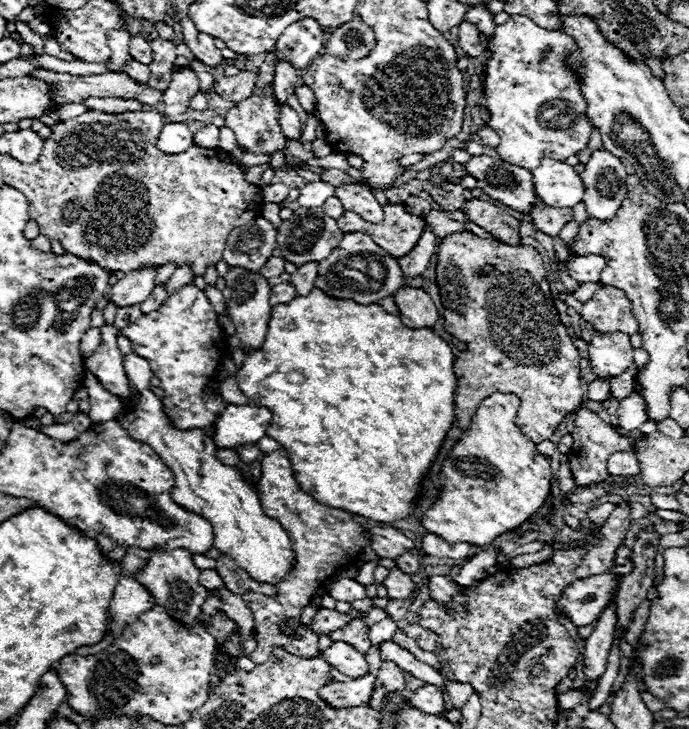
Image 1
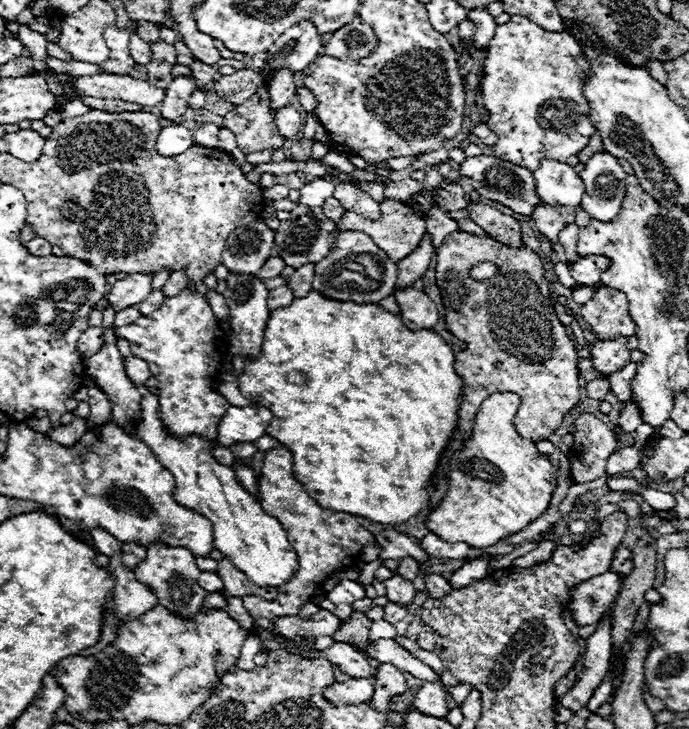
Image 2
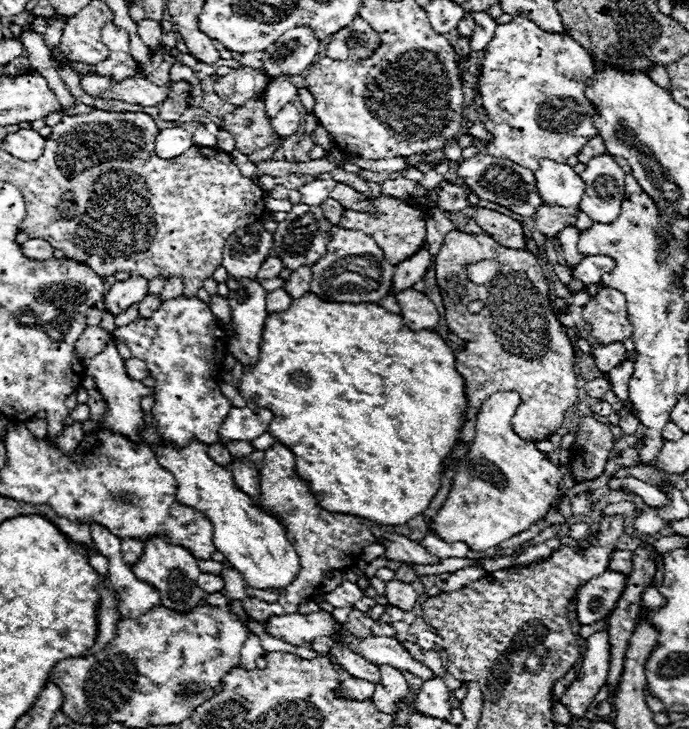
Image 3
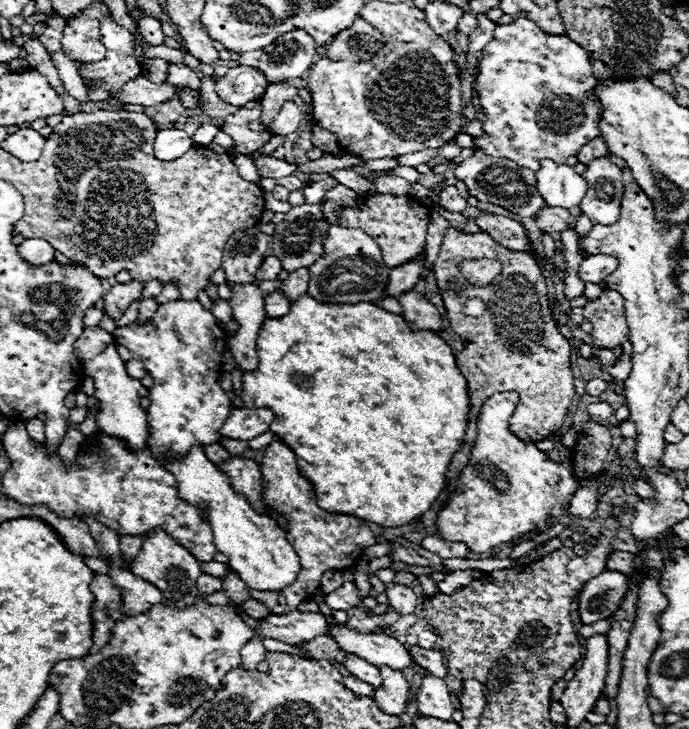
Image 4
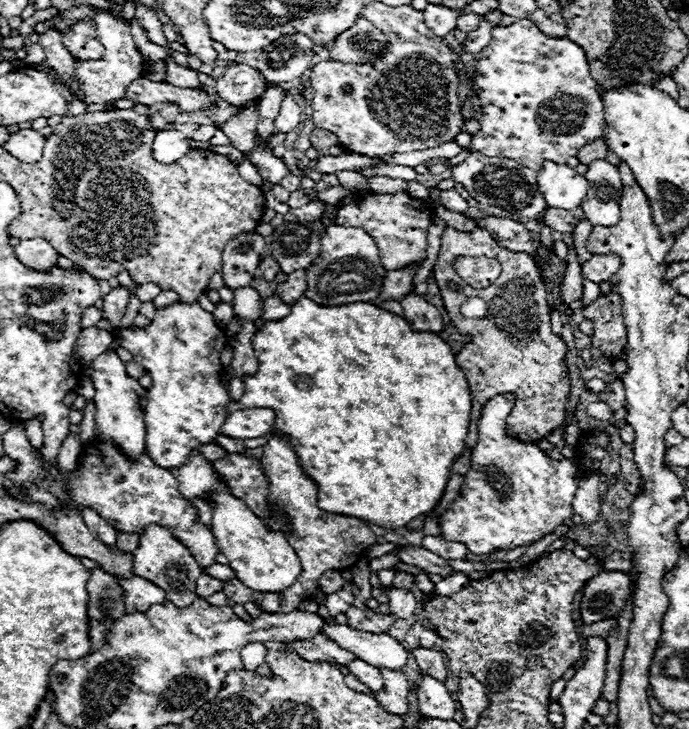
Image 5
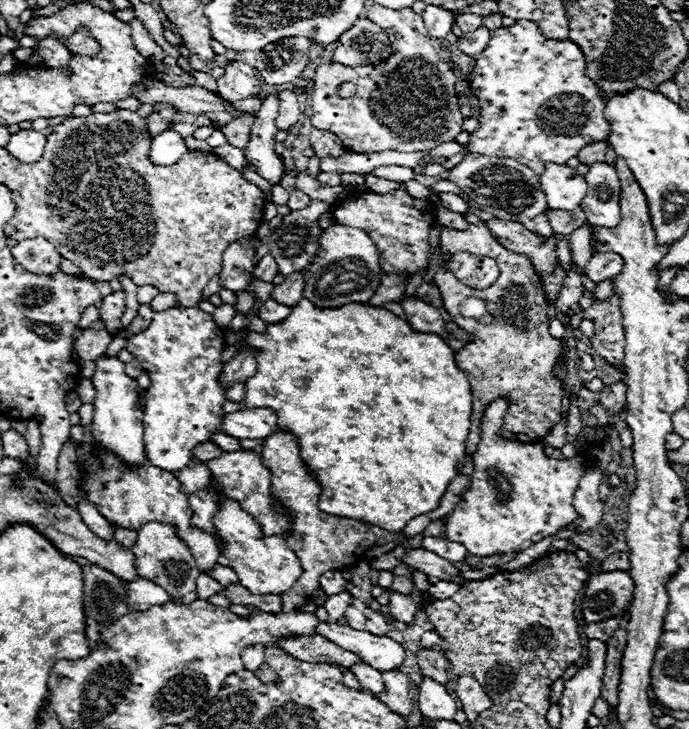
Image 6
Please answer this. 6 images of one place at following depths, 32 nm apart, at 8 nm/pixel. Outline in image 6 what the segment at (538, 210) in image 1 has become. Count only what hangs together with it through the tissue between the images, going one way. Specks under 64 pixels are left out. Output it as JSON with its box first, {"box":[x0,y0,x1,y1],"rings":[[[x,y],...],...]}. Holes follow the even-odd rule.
{"box":[548,206,586,236],"rings":[[[577,206],[570,211],[548,210],[548,222],[550,222],[550,228],[554,234],[564,236],[564,234],[574,232],[578,226],[582,226],[586,222],[586,218],[584,218],[581,206]]]}

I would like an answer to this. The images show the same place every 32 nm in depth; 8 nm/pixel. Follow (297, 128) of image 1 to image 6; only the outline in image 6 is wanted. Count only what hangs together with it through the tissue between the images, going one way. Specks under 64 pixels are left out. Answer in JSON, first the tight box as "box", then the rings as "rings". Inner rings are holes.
{"box":[276,88,300,128],"rings":[[[286,88],[280,92],[280,106],[278,106],[278,118],[276,118],[276,126],[282,128],[292,128],[298,122],[300,116],[300,104],[298,104],[298,94],[294,92],[294,88]]]}

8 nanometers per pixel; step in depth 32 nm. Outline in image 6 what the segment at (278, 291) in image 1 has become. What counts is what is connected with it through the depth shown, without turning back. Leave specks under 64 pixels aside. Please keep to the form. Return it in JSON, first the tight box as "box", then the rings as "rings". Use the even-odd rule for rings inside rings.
{"box":[258,300,290,324],"rings":[[[266,300],[264,306],[260,308],[258,316],[266,322],[266,324],[272,324],[272,322],[282,322],[290,316],[290,306],[282,306],[274,300]]]}

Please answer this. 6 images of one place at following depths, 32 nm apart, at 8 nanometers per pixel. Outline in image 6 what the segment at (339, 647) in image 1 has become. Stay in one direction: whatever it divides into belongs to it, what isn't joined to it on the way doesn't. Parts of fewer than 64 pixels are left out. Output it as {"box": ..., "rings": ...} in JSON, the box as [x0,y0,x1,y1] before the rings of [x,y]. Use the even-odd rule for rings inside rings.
{"box":[350,664,384,696],"rings":[[[356,664],[350,670],[358,676],[358,682],[362,684],[362,688],[368,690],[372,696],[378,696],[382,692],[382,688],[384,688],[382,674],[376,668],[372,668],[368,664]]]}

